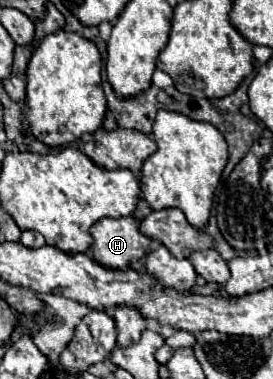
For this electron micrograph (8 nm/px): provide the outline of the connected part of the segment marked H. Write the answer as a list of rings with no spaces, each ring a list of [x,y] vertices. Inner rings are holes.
[[[133,216],[119,220],[103,218],[91,226],[91,256],[109,270],[123,270],[145,256],[151,240],[139,232],[139,222]]]

